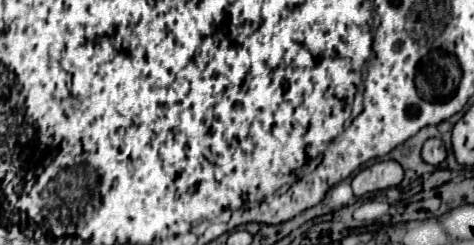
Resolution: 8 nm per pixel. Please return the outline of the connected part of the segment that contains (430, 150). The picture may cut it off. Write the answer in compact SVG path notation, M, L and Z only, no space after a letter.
M428 138L422 146L422 160L426 164L432 164L432 166L438 166L440 162L444 162L446 158L446 148L444 148L444 142L440 138Z

